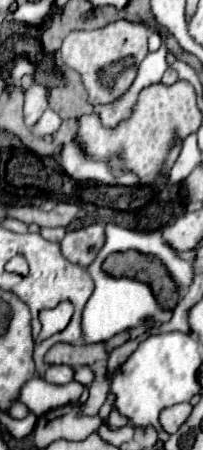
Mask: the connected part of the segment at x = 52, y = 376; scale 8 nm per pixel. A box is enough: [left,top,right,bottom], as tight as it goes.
[44,365,76,385]

